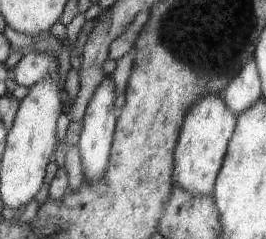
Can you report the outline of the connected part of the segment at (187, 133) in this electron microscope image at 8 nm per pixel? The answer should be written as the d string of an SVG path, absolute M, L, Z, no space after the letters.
M208 93L204 99L190 105L174 148L175 185L194 195L210 195L232 139L236 121L236 115L230 111L230 107L226 107L222 95Z

